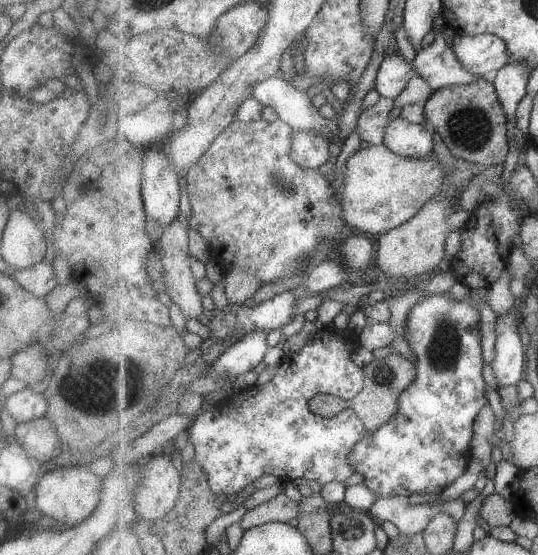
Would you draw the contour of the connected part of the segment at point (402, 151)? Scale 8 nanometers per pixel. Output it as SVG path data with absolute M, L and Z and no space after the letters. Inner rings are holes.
M400 115L386 128L385 143L400 156L428 158L435 152L437 135L430 134L423 124L412 123Z

